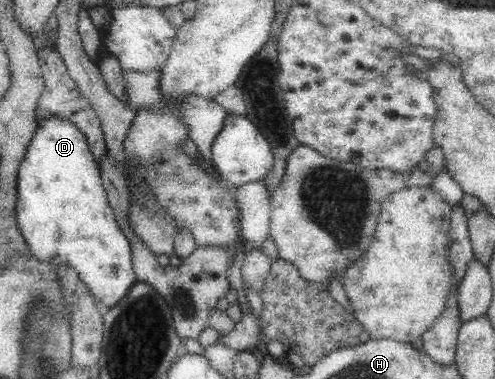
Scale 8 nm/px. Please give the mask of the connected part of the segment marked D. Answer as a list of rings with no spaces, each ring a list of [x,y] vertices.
[[[49,115],[49,117],[43,117],[43,121],[36,121],[35,133],[31,137],[31,143],[27,146],[25,151],[25,157],[19,163],[19,169],[17,169],[17,203],[16,203],[16,220],[18,221],[21,233],[29,246],[30,253],[33,253],[39,261],[47,261],[51,265],[61,265],[66,263],[77,271],[79,277],[83,280],[83,283],[88,288],[88,291],[93,296],[95,301],[99,300],[101,303],[107,305],[107,307],[115,306],[124,296],[127,296],[127,291],[131,288],[131,285],[136,282],[135,272],[131,265],[131,250],[129,250],[129,242],[127,242],[127,236],[121,232],[119,228],[115,212],[112,210],[110,203],[108,202],[108,193],[102,177],[100,174],[100,167],[98,161],[95,159],[94,153],[91,151],[88,144],[87,137],[84,133],[71,123],[65,117],[59,117],[58,115]]]

